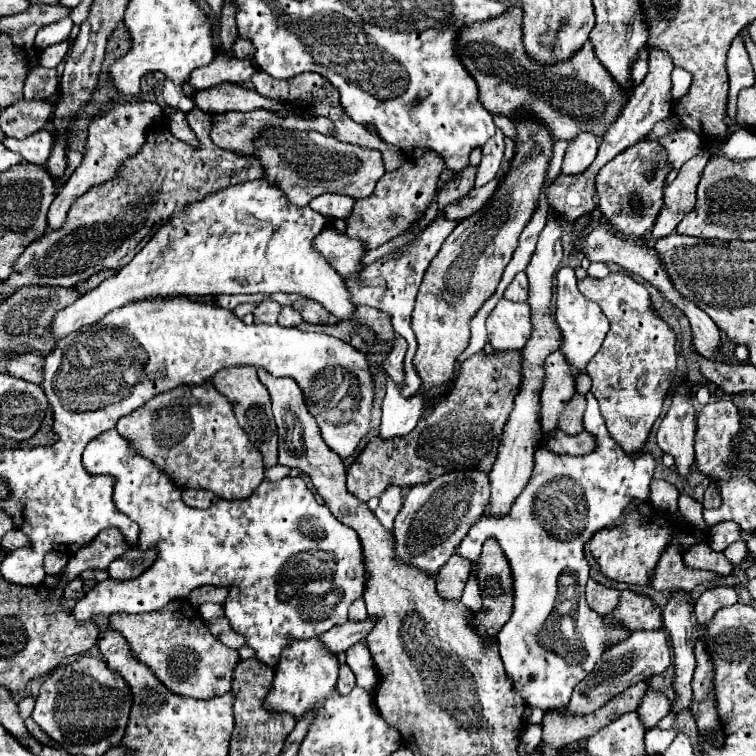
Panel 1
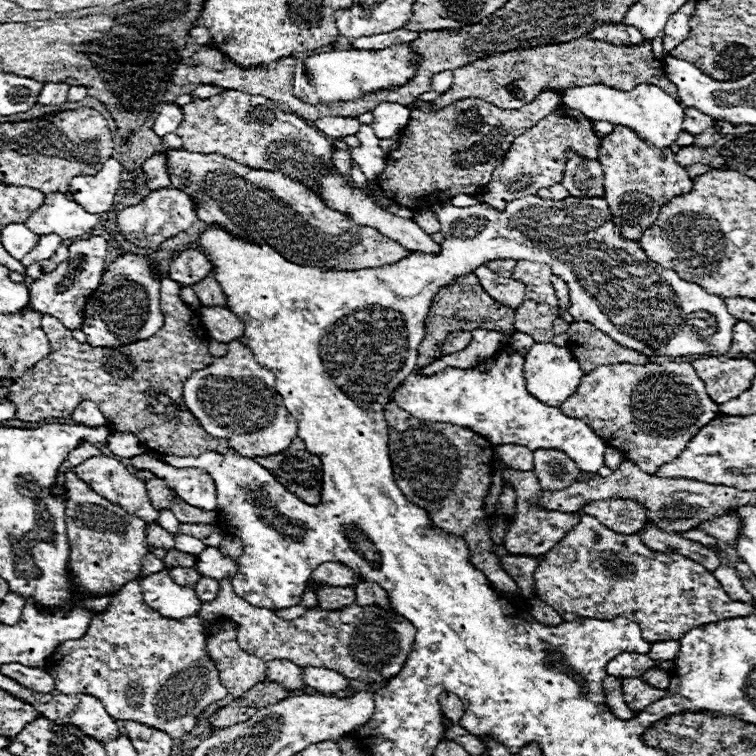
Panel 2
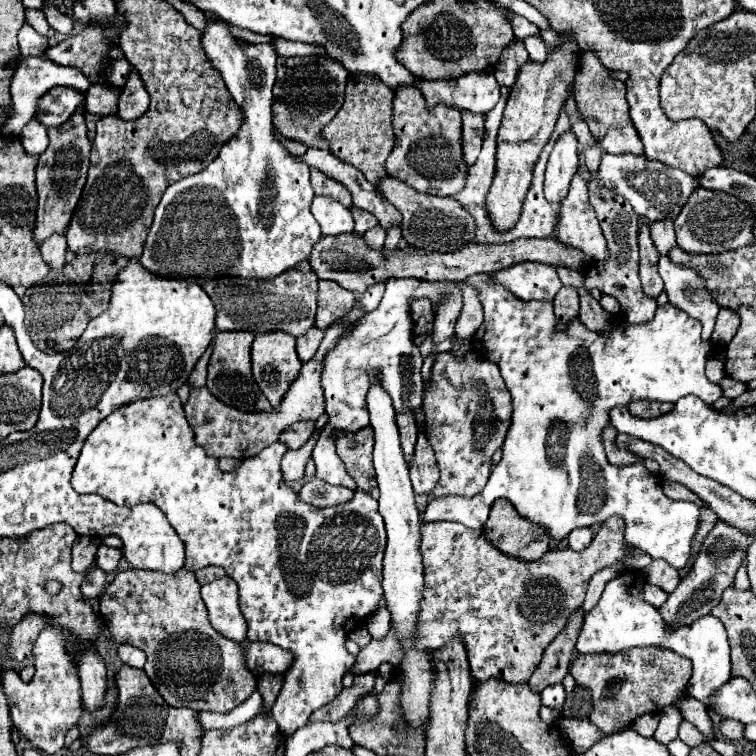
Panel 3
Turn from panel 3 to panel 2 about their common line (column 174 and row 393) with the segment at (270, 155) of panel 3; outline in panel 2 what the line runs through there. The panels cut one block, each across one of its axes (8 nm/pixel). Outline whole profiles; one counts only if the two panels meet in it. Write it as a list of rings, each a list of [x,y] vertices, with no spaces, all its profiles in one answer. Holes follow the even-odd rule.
[[[234,340],[228,342],[228,352],[224,356],[216,356],[210,366],[188,376],[182,398],[208,434],[224,438],[242,456],[268,456],[286,450],[298,430],[296,418],[286,410],[274,384],[274,374],[254,360],[248,346]]]

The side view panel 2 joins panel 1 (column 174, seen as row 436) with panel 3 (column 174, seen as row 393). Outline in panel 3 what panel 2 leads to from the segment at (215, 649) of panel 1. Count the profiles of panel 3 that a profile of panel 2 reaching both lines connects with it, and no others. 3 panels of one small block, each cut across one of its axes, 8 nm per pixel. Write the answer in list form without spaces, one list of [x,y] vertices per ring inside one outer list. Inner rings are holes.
[[[184,568],[174,576],[148,570],[118,572],[100,596],[100,614],[110,620],[112,638],[146,652],[148,660],[144,672],[170,706],[188,706],[200,712],[230,712],[256,690],[256,676],[244,668],[242,644],[216,634],[216,630],[208,624],[206,612],[208,610],[200,598],[200,584],[196,582],[194,572]]]

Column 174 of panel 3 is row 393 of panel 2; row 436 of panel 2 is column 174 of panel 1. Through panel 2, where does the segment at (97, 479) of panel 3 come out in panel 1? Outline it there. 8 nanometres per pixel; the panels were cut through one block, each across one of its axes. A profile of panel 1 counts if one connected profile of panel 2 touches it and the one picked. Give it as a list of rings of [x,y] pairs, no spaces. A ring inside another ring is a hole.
[[[108,430],[104,432],[102,436],[94,438],[86,450],[84,450],[84,456],[82,456],[82,462],[84,462],[84,468],[92,474],[112,474],[116,478],[116,488],[114,488],[114,504],[120,512],[124,512],[128,518],[132,518],[138,526],[140,526],[140,540],[138,540],[138,548],[158,548],[158,560],[142,574],[138,576],[136,580],[104,580],[104,582],[98,582],[82,600],[78,600],[76,608],[72,614],[76,614],[76,620],[84,622],[84,620],[94,620],[96,616],[112,616],[112,614],[140,614],[140,612],[156,612],[160,608],[164,608],[170,600],[178,600],[178,598],[186,598],[194,588],[200,588],[200,586],[224,586],[228,588],[228,598],[226,598],[226,604],[224,604],[224,614],[226,618],[230,620],[230,626],[234,632],[242,634],[244,640],[246,640],[246,646],[254,648],[256,652],[256,658],[274,668],[274,662],[278,662],[280,658],[280,652],[282,648],[288,644],[288,638],[314,638],[334,626],[340,626],[348,620],[348,608],[354,600],[362,598],[364,594],[364,556],[362,556],[362,546],[360,546],[360,540],[356,536],[356,532],[352,532],[352,528],[340,524],[332,512],[326,508],[326,504],[318,504],[314,494],[306,488],[304,480],[300,476],[296,478],[282,478],[278,482],[268,482],[268,480],[262,480],[262,484],[252,492],[250,498],[244,498],[244,500],[218,500],[214,502],[208,510],[196,510],[196,508],[190,508],[182,502],[180,498],[180,488],[174,486],[174,482],[160,470],[156,468],[156,464],[152,464],[150,460],[146,460],[144,456],[136,456],[136,452],[130,448],[130,444],[126,440],[120,438],[120,434],[116,430]]]

